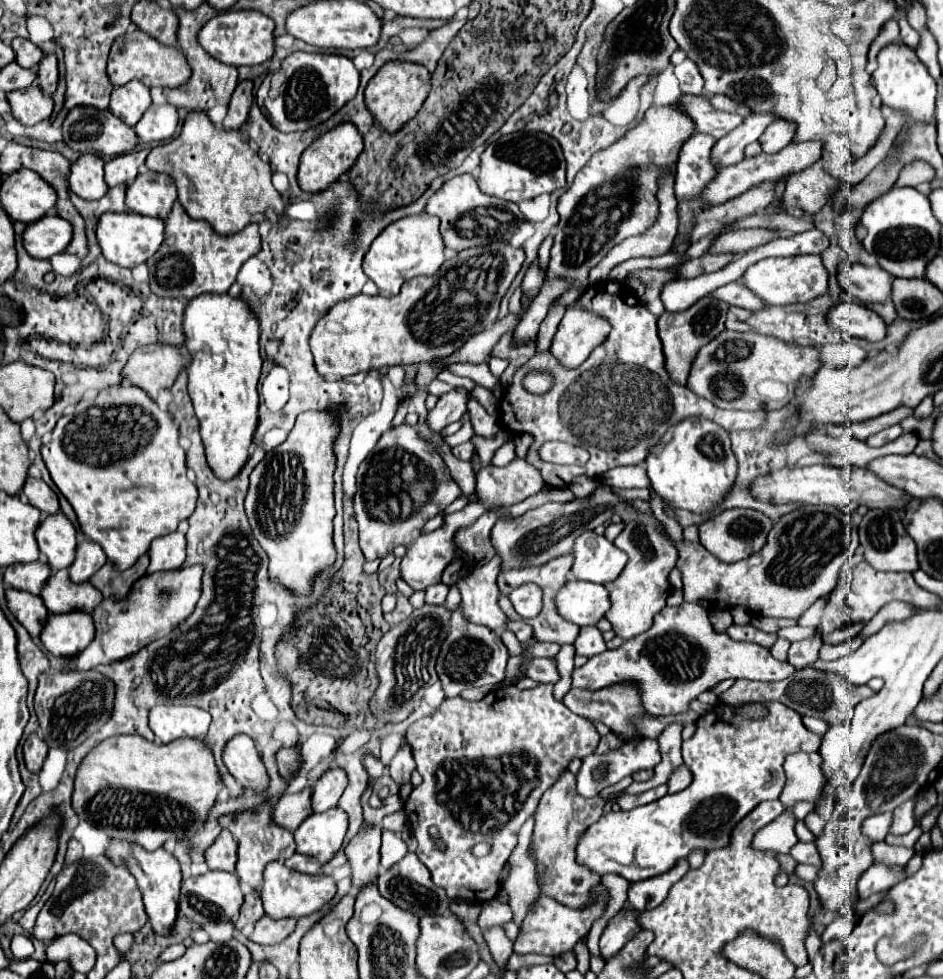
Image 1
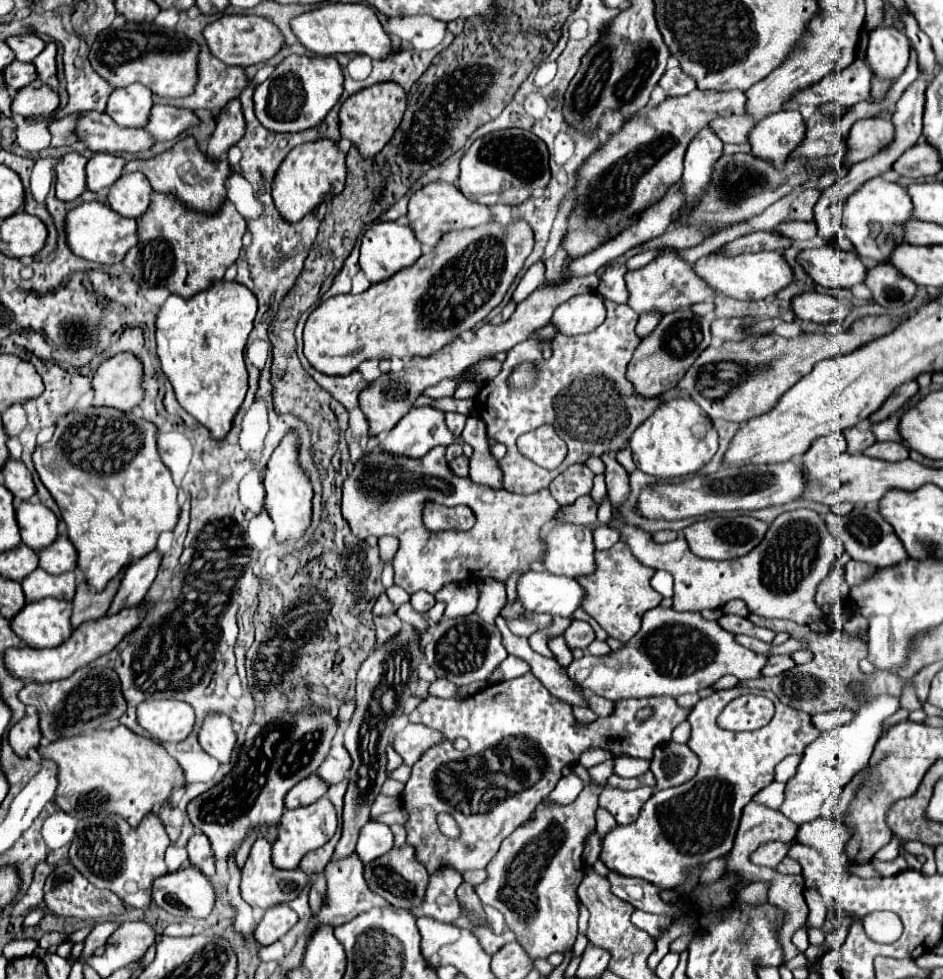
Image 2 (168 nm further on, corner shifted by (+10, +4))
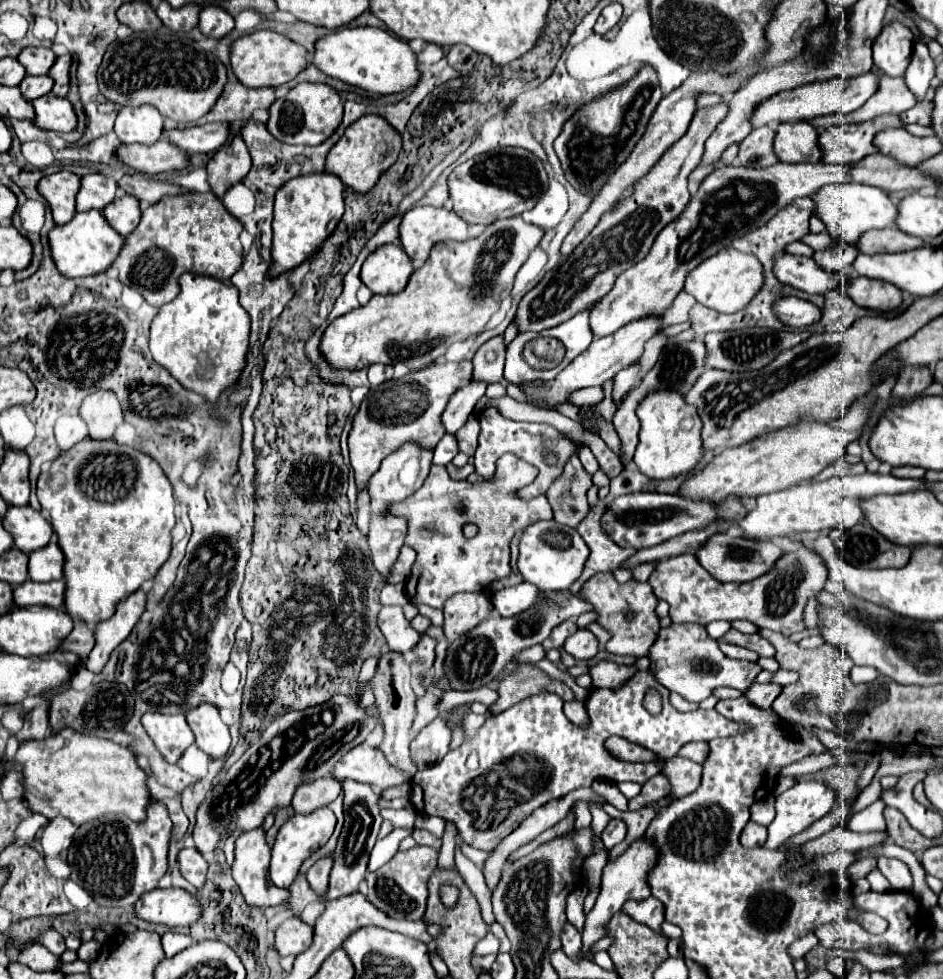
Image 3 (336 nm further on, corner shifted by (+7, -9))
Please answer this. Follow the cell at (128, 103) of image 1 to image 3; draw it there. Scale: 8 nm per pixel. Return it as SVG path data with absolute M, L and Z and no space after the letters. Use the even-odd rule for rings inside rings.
M123 106L115 120L115 134L123 144L153 144L161 138L163 116L157 108L147 106Z

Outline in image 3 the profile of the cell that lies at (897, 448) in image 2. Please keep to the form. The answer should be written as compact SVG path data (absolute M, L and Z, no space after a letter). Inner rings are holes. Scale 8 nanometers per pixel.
M897 466L897 468L891 468L891 474L893 476L899 476L899 478L923 478L925 468L917 468L917 466Z

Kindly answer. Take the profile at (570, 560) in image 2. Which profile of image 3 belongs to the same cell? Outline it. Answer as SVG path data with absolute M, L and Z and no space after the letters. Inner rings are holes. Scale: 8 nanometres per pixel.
M543 520L543 522L535 522L527 526L527 530L523 532L521 542L519 542L517 566L519 566L521 576L527 582L549 592L549 590L571 588L571 584L579 580L587 558L589 558L589 546L585 544L585 540L579 536L575 528L557 524L553 520L549 522Z

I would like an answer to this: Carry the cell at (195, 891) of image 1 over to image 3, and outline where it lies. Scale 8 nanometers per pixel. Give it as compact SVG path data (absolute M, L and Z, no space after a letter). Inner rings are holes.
M155 888L137 900L135 914L141 920L177 928L195 924L201 918L201 906L199 900L183 888Z

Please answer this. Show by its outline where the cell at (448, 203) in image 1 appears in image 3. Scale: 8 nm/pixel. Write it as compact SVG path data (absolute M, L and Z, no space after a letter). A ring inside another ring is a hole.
M415 206L411 208L401 222L401 244L415 268L421 268L429 258L433 244L447 240L467 240L469 224L461 220L449 208L435 206Z

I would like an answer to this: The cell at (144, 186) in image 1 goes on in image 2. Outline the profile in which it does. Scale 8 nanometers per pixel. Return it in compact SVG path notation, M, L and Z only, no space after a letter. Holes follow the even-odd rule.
M124 173L108 191L108 205L122 217L140 217L150 205L152 187L142 173Z

